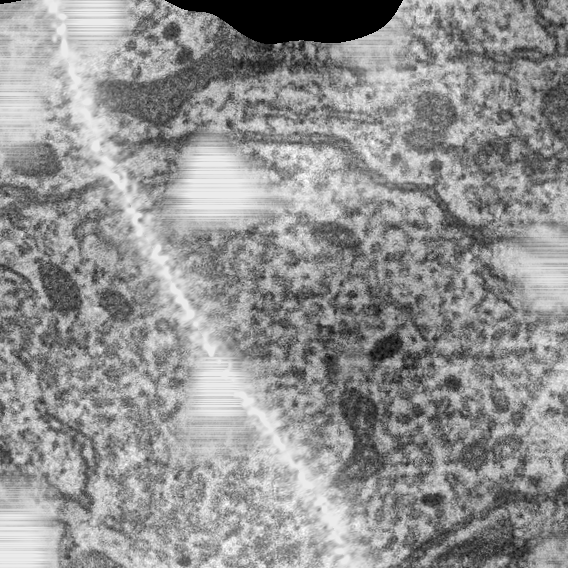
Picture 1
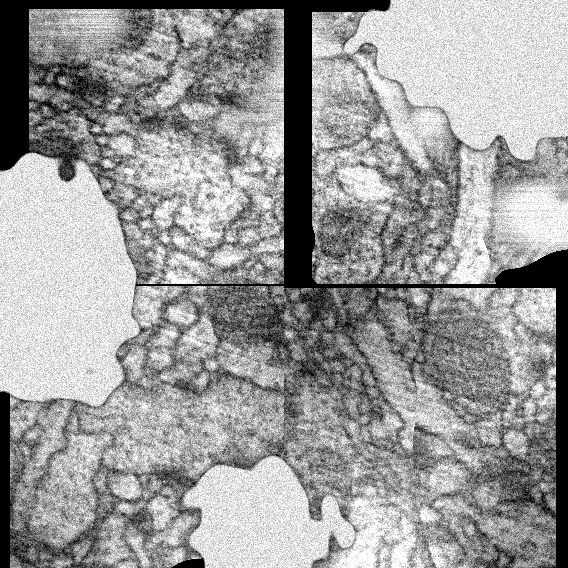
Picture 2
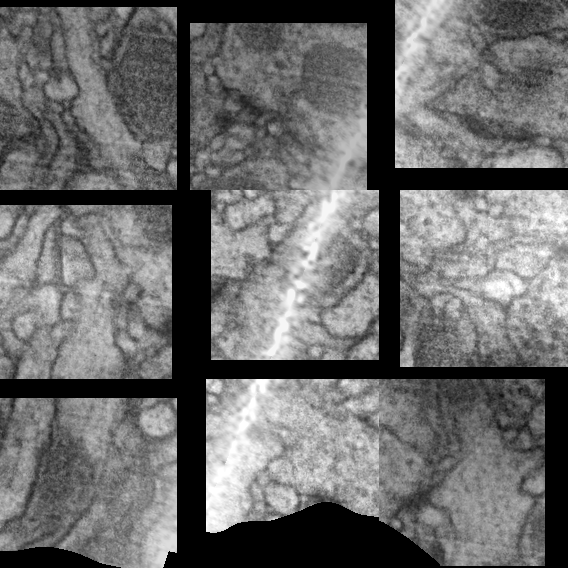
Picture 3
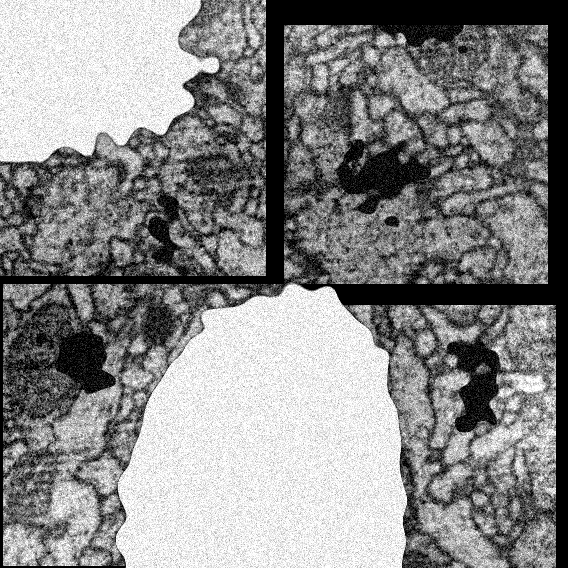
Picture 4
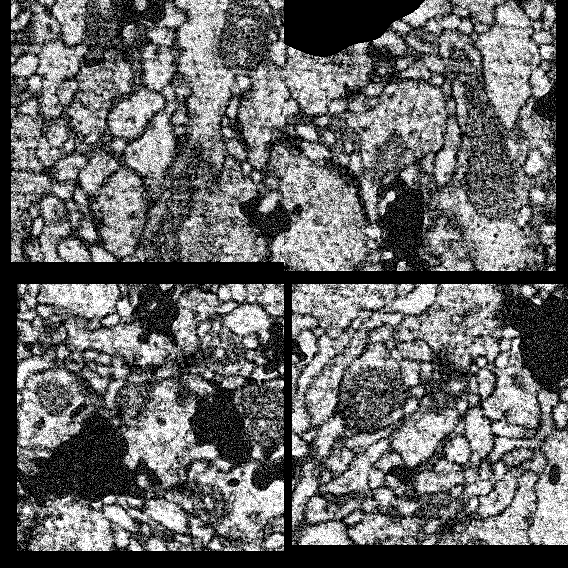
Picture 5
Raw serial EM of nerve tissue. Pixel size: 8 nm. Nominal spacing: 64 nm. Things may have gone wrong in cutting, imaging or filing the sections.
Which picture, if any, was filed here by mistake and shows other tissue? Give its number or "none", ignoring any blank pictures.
1

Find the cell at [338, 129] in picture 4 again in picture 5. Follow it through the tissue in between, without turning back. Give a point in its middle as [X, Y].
[502, 496]

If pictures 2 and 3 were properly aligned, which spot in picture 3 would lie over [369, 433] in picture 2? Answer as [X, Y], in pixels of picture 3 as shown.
[43, 93]

